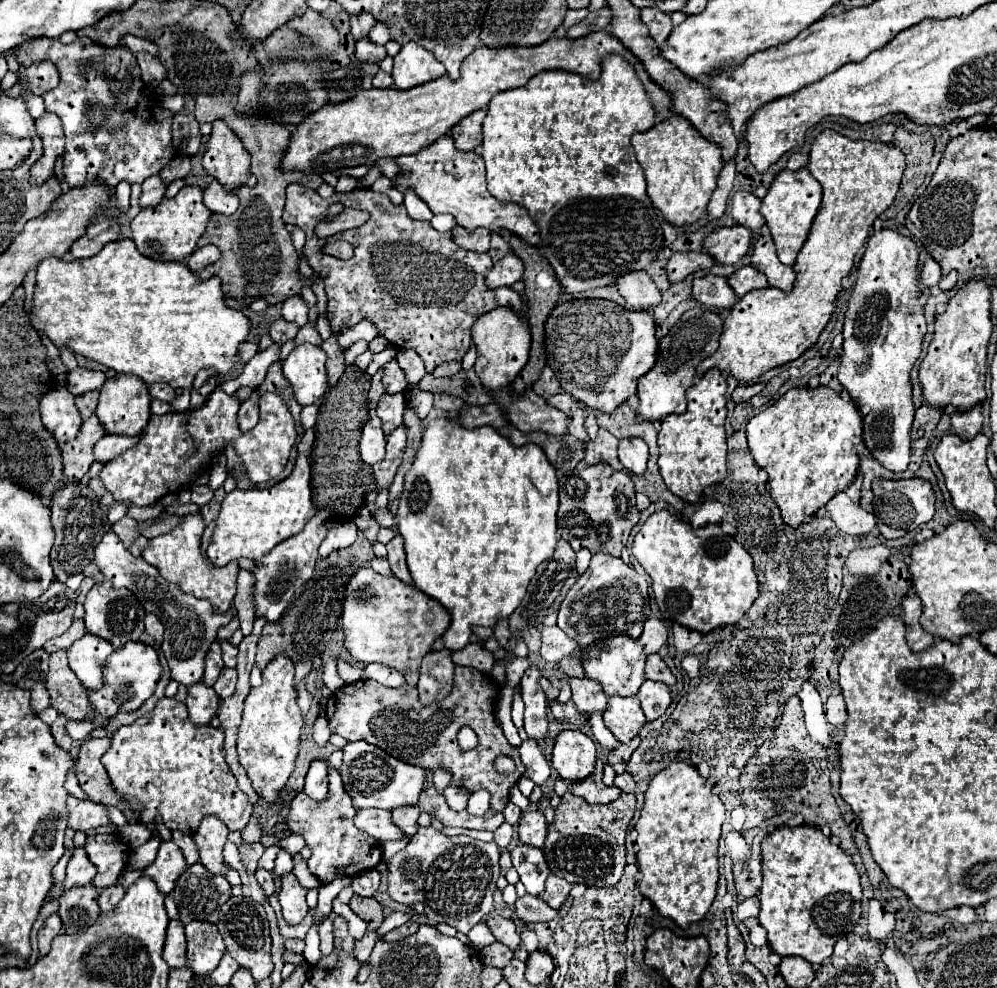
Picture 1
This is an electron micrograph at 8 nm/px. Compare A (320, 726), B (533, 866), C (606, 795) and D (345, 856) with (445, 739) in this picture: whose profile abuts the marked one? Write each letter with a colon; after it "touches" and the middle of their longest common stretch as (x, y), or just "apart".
A: touches (327, 720)
B: apart
C: apart
D: apart

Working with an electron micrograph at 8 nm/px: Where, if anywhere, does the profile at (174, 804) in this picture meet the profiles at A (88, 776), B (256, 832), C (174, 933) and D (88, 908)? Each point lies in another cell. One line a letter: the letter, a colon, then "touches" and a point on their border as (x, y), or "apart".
A: touches (110, 778)
B: touches (247, 822)
C: apart
D: apart

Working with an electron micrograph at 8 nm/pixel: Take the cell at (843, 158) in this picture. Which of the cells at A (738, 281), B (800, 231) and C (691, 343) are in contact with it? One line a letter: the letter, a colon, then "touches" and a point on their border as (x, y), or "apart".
A: touches (752, 290)
B: touches (815, 213)
C: touches (713, 353)

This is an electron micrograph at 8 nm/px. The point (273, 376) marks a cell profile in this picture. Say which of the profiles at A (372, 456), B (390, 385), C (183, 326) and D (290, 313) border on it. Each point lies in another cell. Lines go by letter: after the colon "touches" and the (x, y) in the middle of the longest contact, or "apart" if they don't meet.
A: apart
B: apart
C: apart
D: apart

